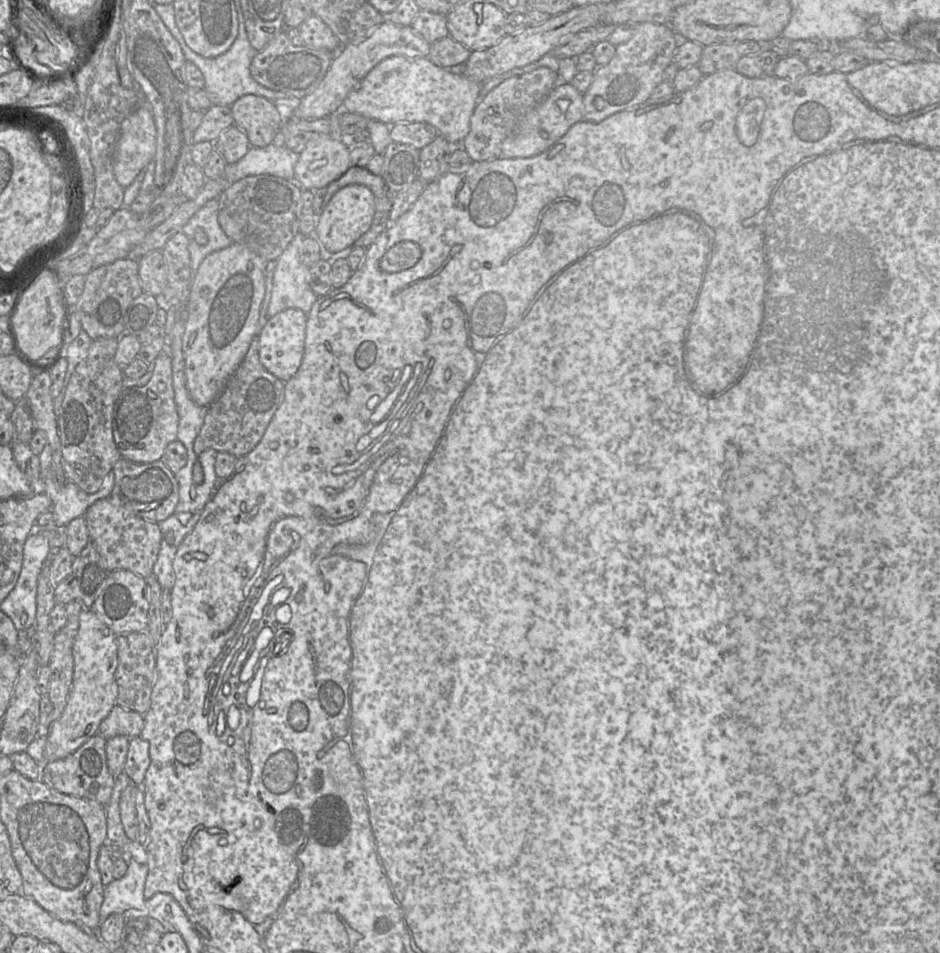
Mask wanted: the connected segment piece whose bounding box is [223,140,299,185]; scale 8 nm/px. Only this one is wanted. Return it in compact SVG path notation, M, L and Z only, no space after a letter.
M278 140L263 148L250 147L242 159L226 165L223 178L228 185L248 176L261 174L295 181L294 168L298 156Z

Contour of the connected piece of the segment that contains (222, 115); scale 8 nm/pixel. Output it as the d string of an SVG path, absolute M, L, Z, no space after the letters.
M212 105L205 111L200 126L193 132L193 143L215 142L222 131L234 125L231 106Z

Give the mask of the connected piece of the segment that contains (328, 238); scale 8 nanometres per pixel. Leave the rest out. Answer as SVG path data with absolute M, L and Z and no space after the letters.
M353 184L336 192L316 220L319 244L330 253L338 253L353 245L372 225L375 214L375 197L366 186Z

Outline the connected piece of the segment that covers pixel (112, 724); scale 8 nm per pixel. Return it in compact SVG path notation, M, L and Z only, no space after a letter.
M115 704L101 722L97 734L105 740L115 736L133 738L140 736L144 727L144 715Z

